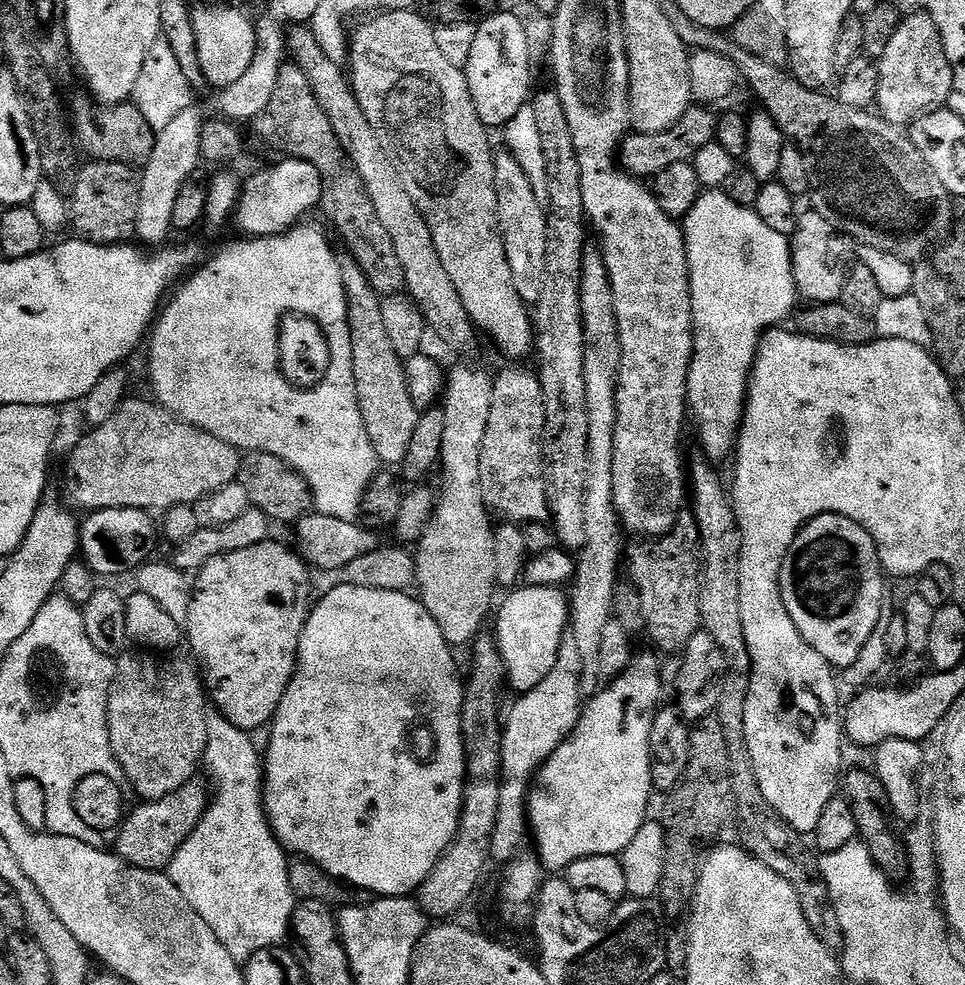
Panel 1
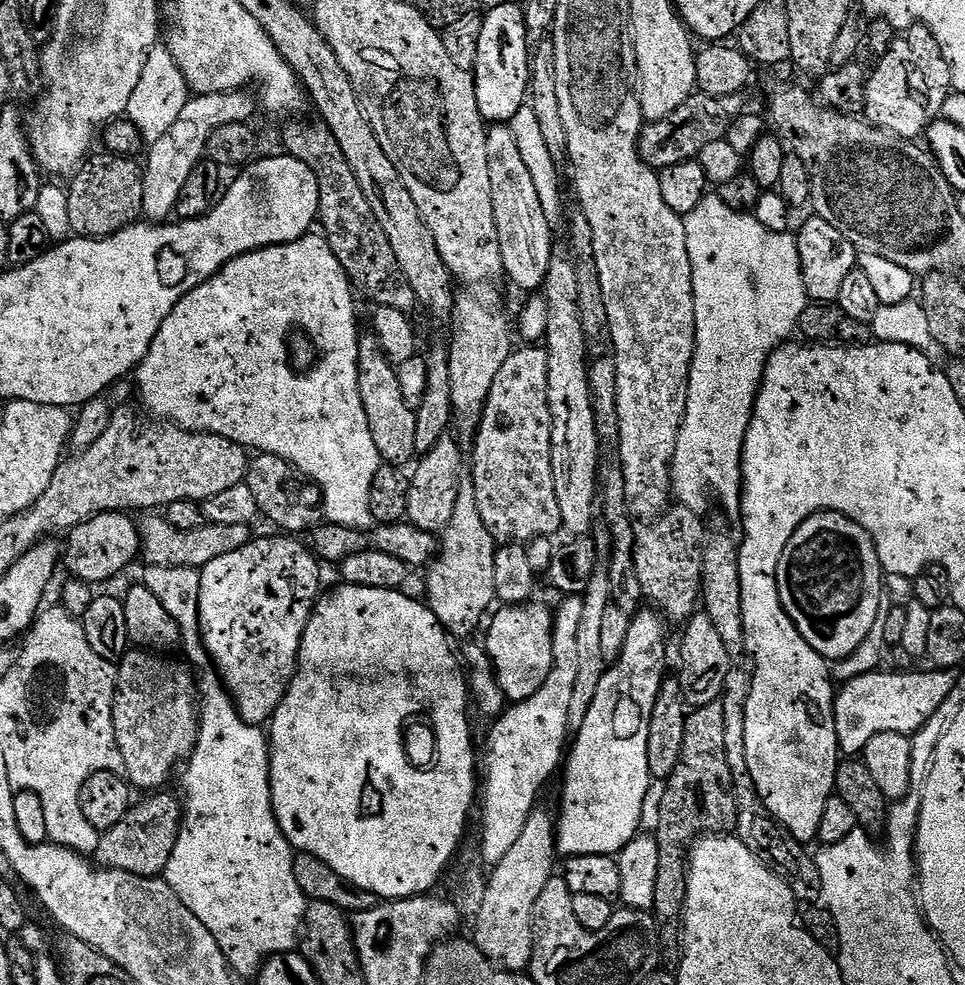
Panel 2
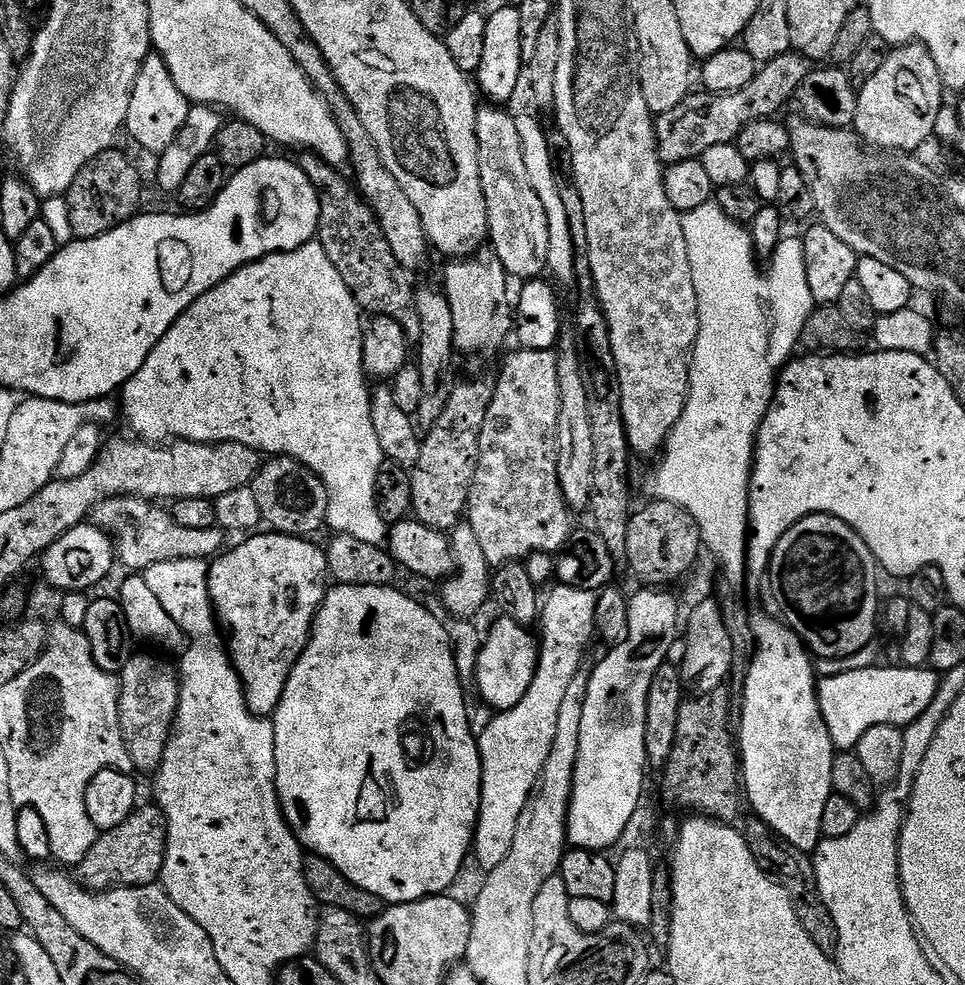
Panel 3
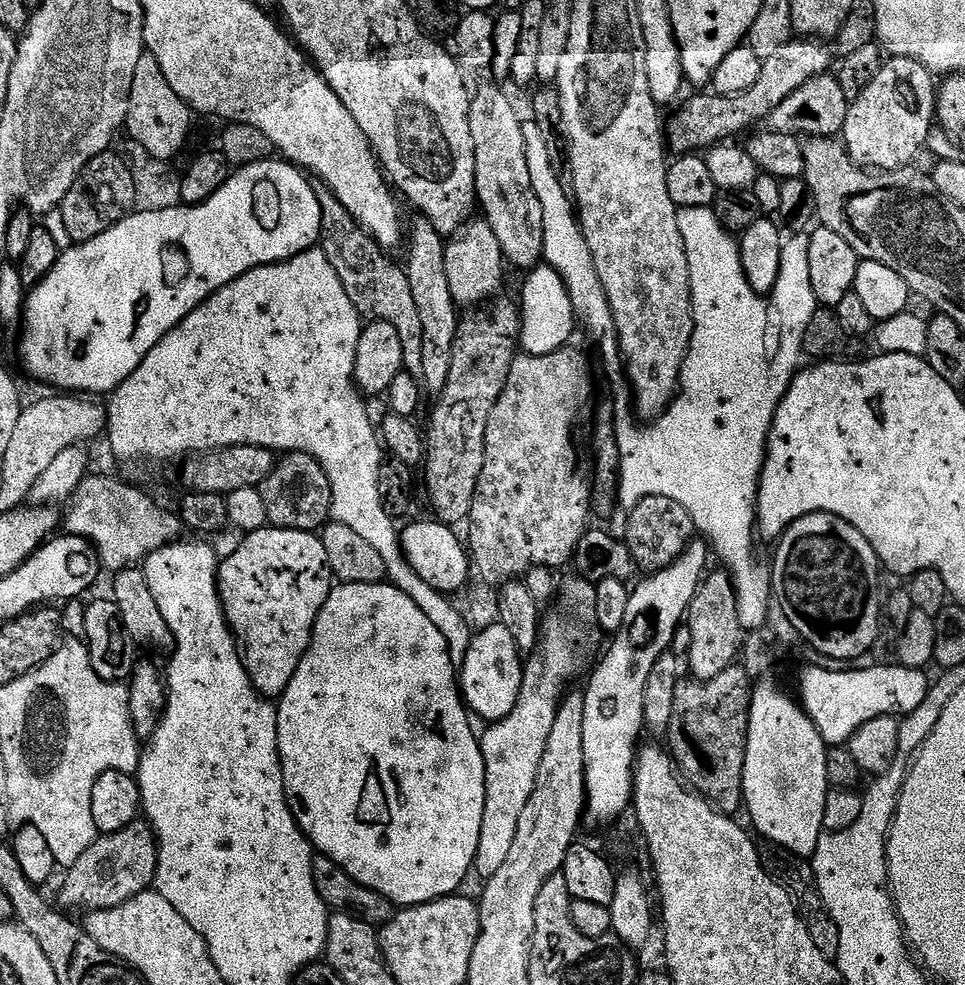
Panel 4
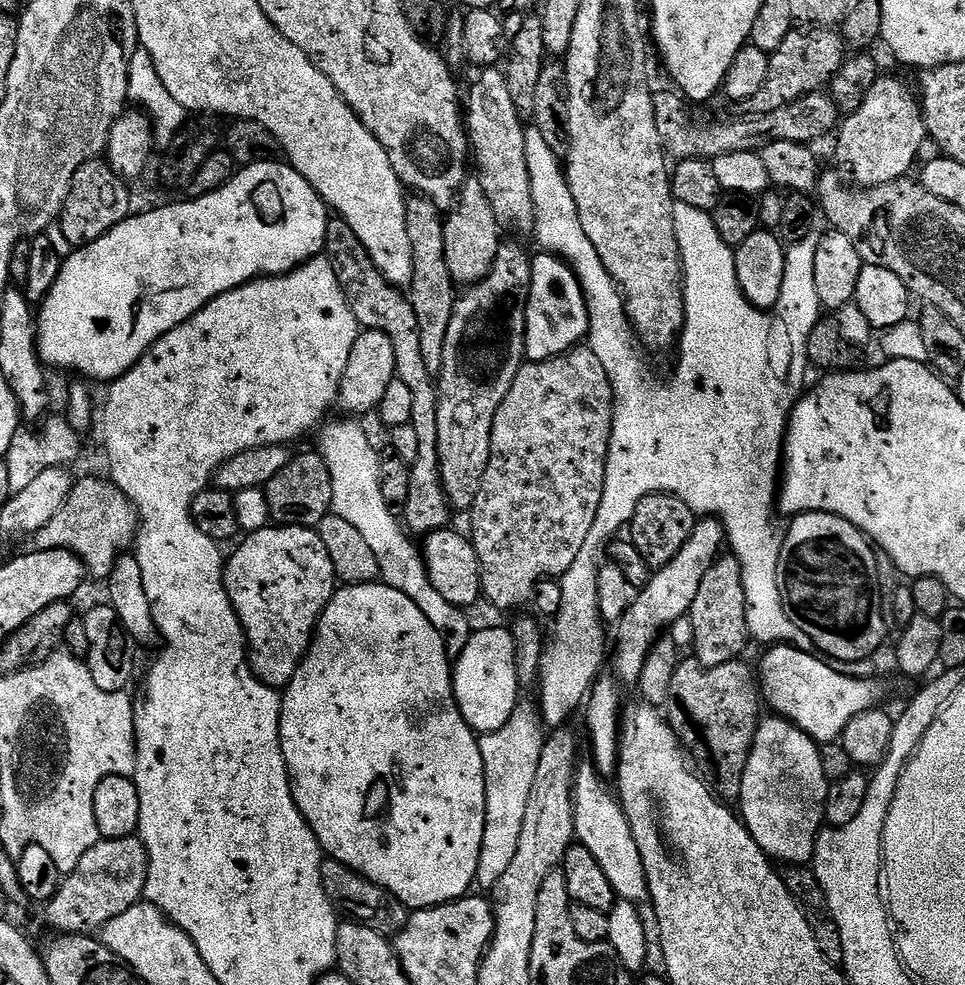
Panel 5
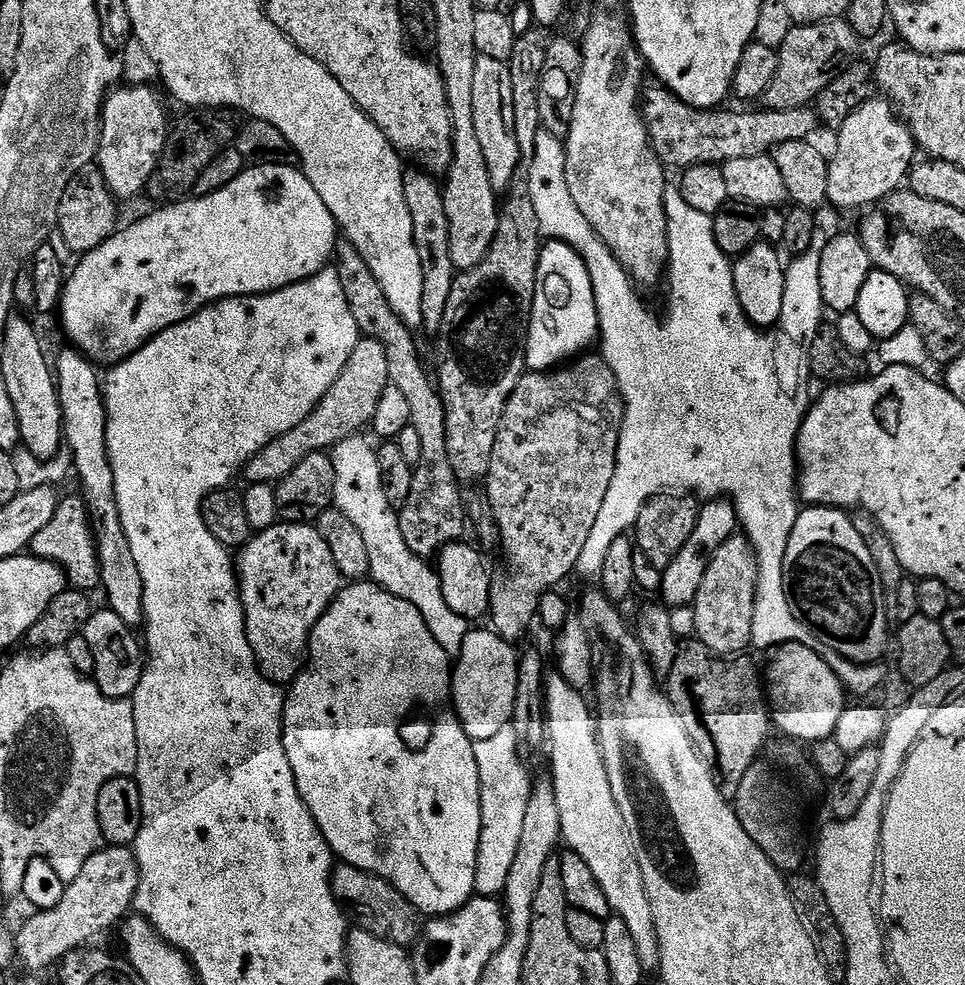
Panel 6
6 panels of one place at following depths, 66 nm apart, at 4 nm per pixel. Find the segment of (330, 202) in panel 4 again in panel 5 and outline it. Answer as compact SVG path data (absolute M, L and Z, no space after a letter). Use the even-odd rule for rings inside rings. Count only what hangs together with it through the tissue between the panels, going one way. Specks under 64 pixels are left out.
M339 218L329 219L324 247L328 261L334 266L334 274L338 274L338 282L346 294L357 325L364 330L378 330L386 334L390 342L394 342L396 379L406 382L410 390L411 424L418 433L418 458L414 458L410 466L410 494L402 509L402 520L413 537L429 536L431 532L453 523L454 509L446 498L438 458L438 384L430 370L426 370L426 361L422 359L422 334L418 334L418 318L412 309L411 299L405 293L403 296L400 293L403 291L391 284L380 273L378 266L374 266L368 251L362 242L358 242L358 234L350 230L347 222Z

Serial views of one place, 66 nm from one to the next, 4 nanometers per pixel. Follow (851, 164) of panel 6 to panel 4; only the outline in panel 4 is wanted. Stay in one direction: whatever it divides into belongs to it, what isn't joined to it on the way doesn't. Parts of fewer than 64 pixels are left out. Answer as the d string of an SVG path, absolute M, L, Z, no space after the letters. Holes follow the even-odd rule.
M893 56L885 59L882 70L878 70L878 78L874 78L874 82L870 82L870 86L866 86L866 90L862 90L862 94L858 94L856 100L851 101L848 117L846 118L846 126L842 133L842 143L844 149L850 154L850 158L854 163L860 165L865 170L879 170L881 172L892 172L896 168L907 168L913 163L912 160L921 151L925 151L928 143L928 135L934 127L936 120L936 98L938 95L938 80L934 73L926 66L922 66L922 62L918 62L914 58L906 58L905 56Z

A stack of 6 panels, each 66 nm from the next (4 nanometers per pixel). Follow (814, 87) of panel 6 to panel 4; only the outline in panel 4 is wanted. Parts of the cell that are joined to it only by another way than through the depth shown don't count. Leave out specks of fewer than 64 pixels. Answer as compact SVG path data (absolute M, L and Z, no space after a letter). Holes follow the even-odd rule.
M793 38L792 41L790 41L786 46L782 46L782 50L778 50L774 54L770 54L770 58L767 62L764 63L762 66L762 74L758 78L758 82L750 88L750 90L746 90L742 94L738 94L737 96L717 96L715 94L709 94L709 96L692 96L689 98L688 101L685 102L684 105L681 106L680 109L677 110L676 113L672 116L672 121L667 121L666 124L666 144L669 149L673 148L673 153L676 154L700 154L703 153L705 150L710 148L715 148L718 144L723 144L725 142L731 141L733 138L736 138L736 135L739 134L739 132L747 133L749 130L755 129L757 127L756 124L759 122L767 121L768 116L773 112L774 110L778 110L778 106L782 106L782 102L786 102L786 98L790 98L790 94L794 94L794 90L799 90L801 86L806 86L806 82L810 82L812 78L818 78L819 76L825 75L829 71L828 68L832 64L832 56L833 53L830 51L828 53L828 48L826 45L827 43L821 42L819 39L816 38Z

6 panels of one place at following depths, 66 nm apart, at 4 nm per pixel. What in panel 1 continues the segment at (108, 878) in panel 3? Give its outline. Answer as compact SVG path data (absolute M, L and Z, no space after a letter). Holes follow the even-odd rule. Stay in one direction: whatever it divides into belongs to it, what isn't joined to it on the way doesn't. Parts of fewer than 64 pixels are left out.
M197 778L186 782L174 794L166 794L161 800L150 800L141 803L125 815L118 831L115 833L116 845L114 851L128 864L138 866L142 870L164 872L172 863L174 854L194 834L200 819L206 814L210 803L210 788L203 779Z

